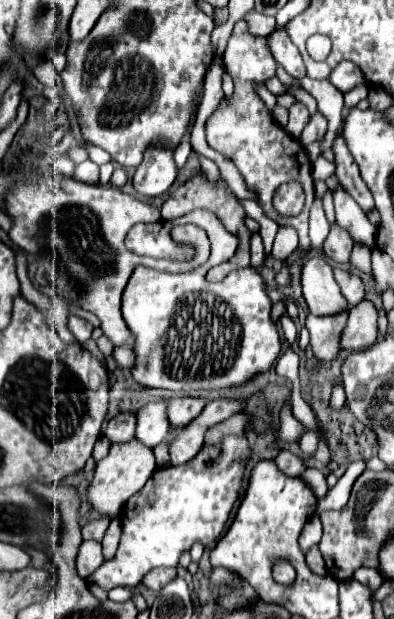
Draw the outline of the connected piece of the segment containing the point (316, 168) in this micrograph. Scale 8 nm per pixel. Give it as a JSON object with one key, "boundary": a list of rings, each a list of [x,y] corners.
{"boundary":[[[318,157],[312,162],[312,177],[315,181],[326,180],[330,176],[334,176],[335,165],[324,157]]]}

